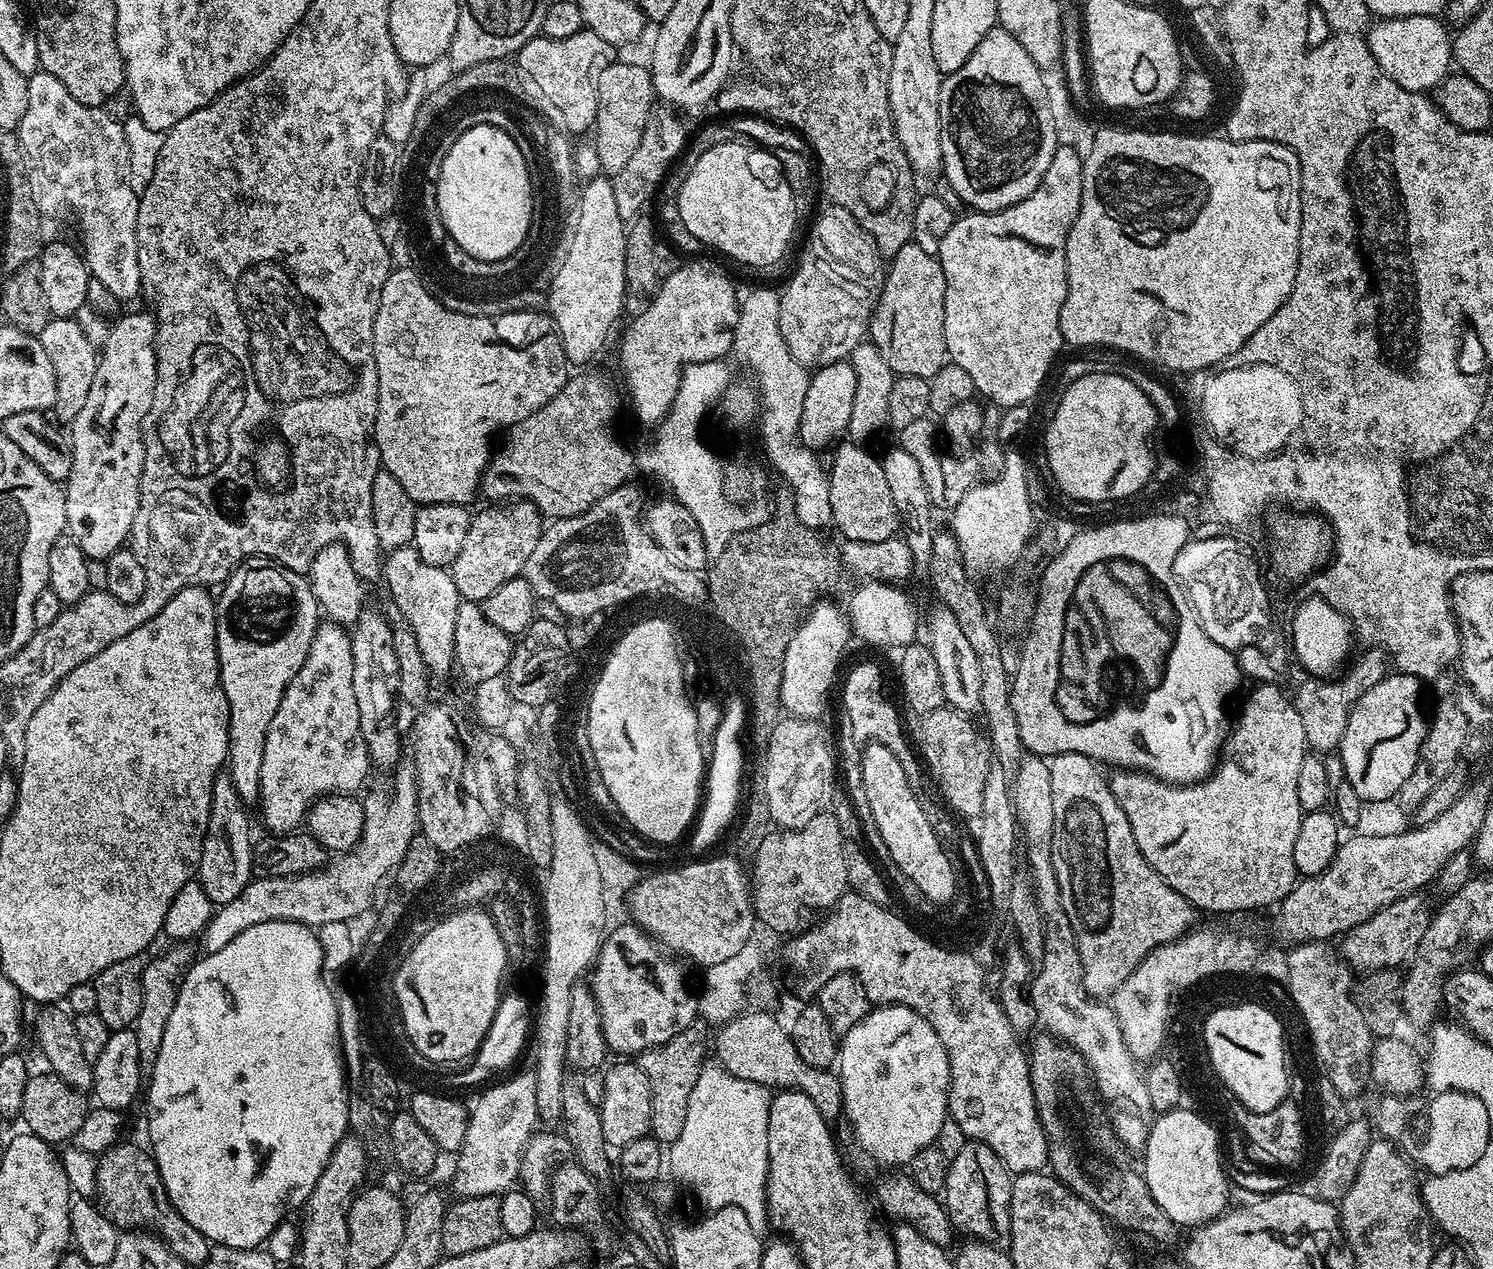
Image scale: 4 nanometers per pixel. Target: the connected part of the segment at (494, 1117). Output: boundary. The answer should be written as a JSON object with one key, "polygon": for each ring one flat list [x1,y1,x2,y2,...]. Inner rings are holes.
{"polygon":[[531,1071,520,1072,493,1088,485,1087,476,1105,471,1105,466,1126,466,1138,462,1142,456,1160,456,1173,452,1176,452,1188,457,1197,494,1196,503,1194,513,1187,512,1183,520,1180,520,1163,524,1157,530,1138,537,1131,538,1119,535,1106,535,1078]]}

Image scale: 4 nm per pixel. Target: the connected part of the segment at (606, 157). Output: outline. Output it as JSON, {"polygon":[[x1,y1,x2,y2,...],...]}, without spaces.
{"polygon":[[613,62,598,76,598,114,594,125,594,143,598,150,600,171,615,174,630,162,638,142,642,142,642,130,646,130,648,115,654,107,652,73,640,64]]}

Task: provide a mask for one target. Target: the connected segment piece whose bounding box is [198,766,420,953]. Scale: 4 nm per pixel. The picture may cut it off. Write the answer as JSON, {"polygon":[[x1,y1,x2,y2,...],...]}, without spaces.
{"polygon":[[405,766,395,769,396,777,392,780,393,796,389,800,367,801,366,815,364,817,364,838,352,849,329,859,323,868,317,868,314,872,304,872,301,876,261,876,252,878,245,889,236,898,219,905,213,911,210,922,204,928,199,937,198,944,204,947,205,953,222,950,222,946,234,942,242,930,250,930,250,926,258,926,262,922,271,920,293,920,299,924,319,926,330,922,352,922,355,916,363,917,370,906,371,898,377,893,378,885,381,883,380,875,400,863,400,859,406,854,406,850,417,839,420,815,416,807,416,778,411,767]]}

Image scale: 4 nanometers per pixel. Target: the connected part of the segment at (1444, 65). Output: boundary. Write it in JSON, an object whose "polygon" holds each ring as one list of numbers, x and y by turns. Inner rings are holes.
{"polygon":[[1439,15,1389,16,1377,19,1369,27,1366,35,1370,54,1374,54,1374,62,1378,62,1384,73,1398,82,1398,86,1411,92,1427,93,1435,90,1444,81,1444,77,1449,75,1454,64,1453,37,1450,32,1448,36,1449,25,1440,19]]}

